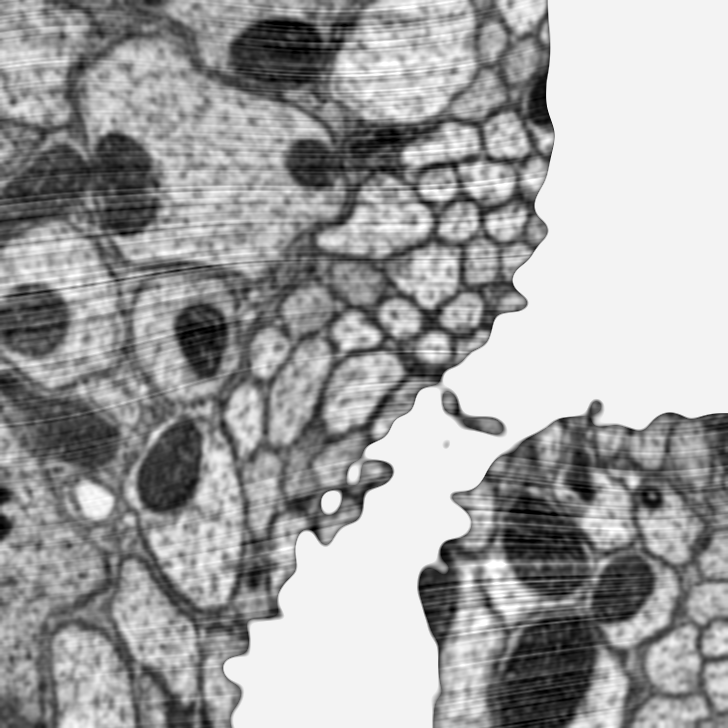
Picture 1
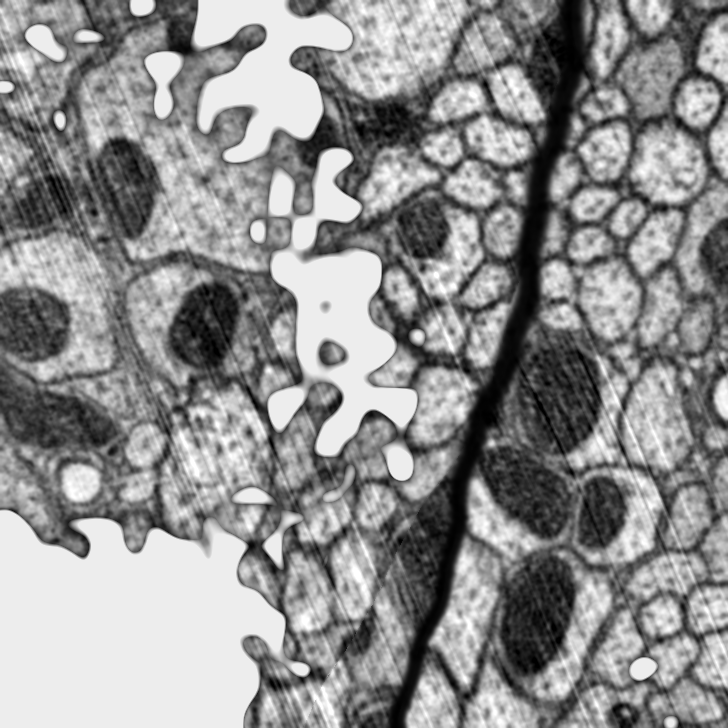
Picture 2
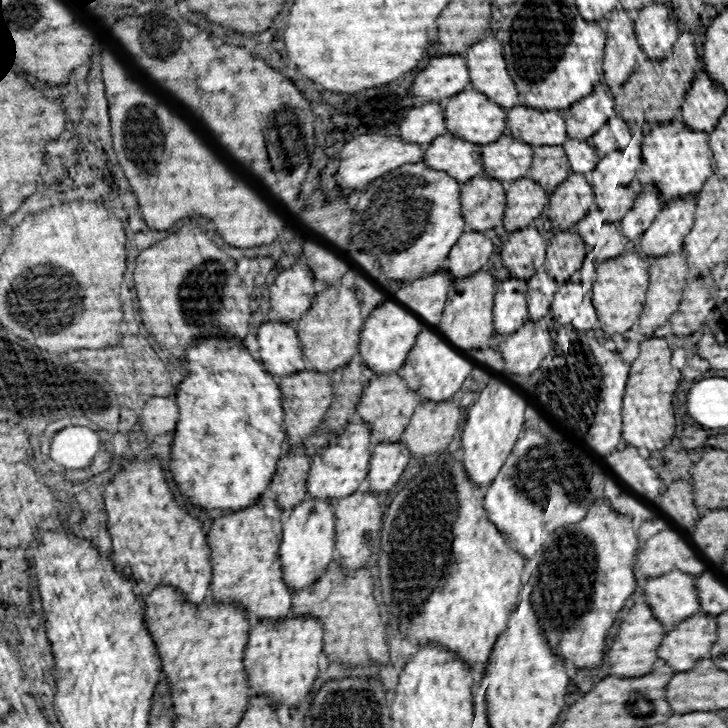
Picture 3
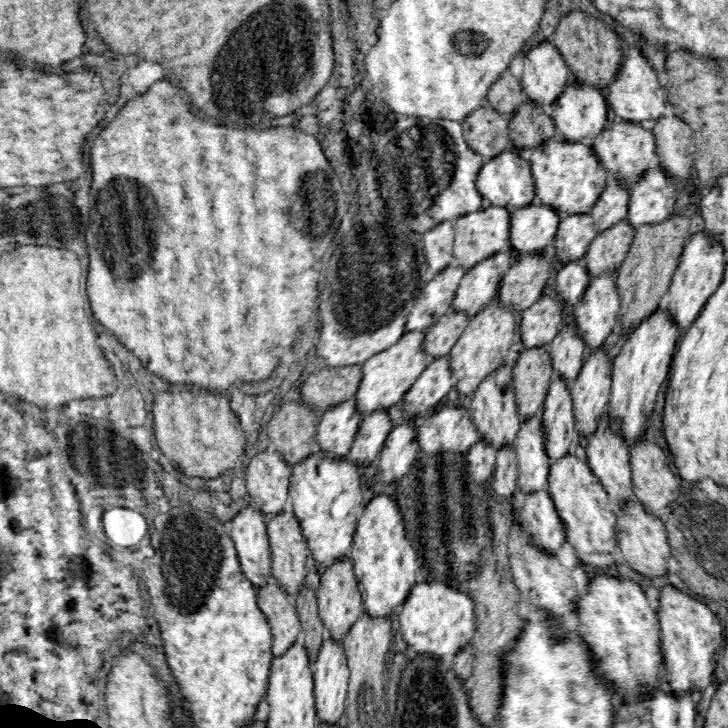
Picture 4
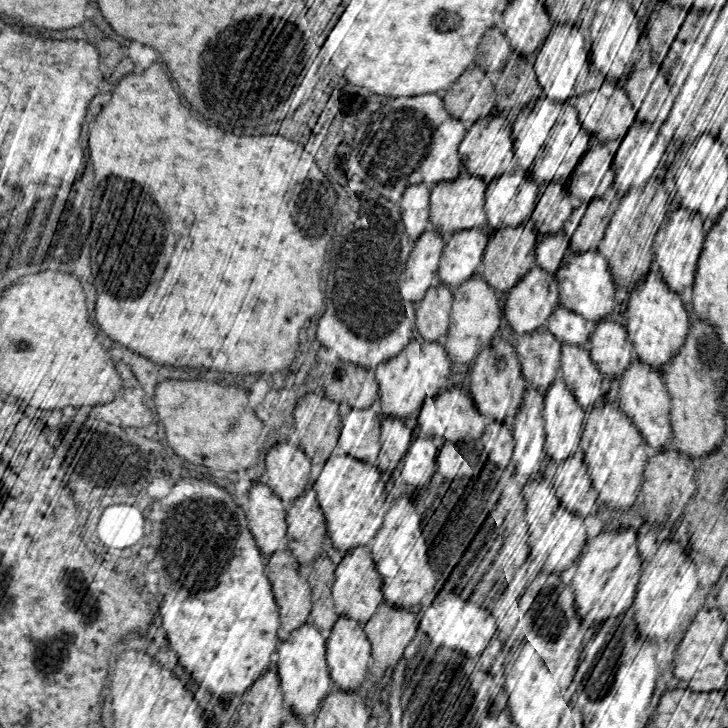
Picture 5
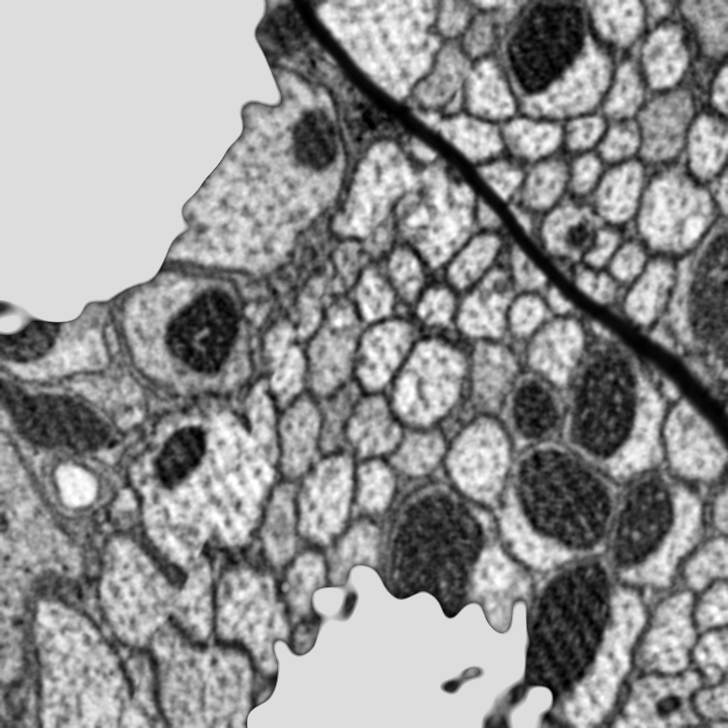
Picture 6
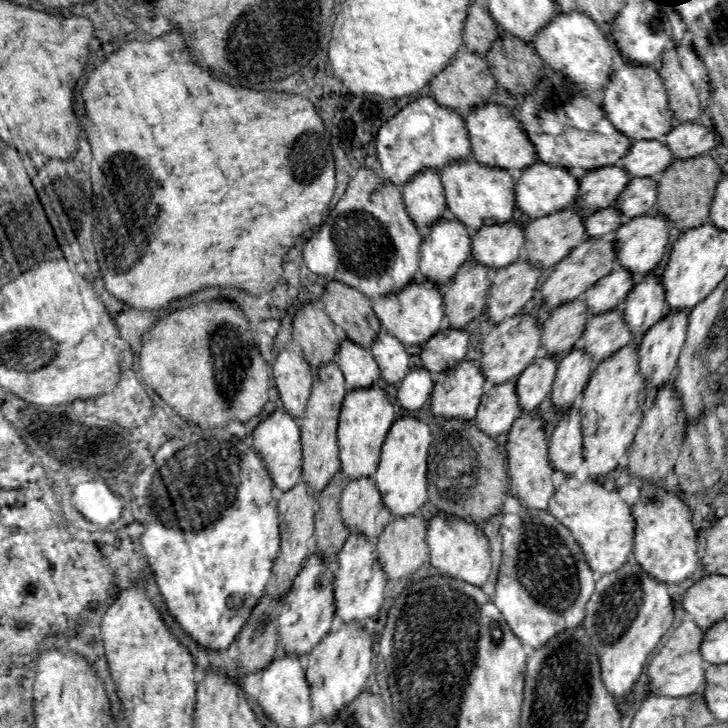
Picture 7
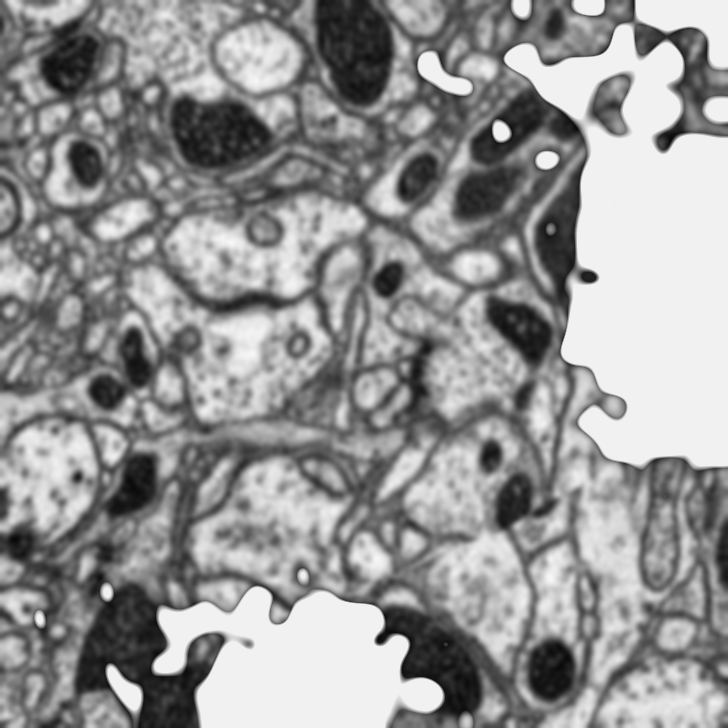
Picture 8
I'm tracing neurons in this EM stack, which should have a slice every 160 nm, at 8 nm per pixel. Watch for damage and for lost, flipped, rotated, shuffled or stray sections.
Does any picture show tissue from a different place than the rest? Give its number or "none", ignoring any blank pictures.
8

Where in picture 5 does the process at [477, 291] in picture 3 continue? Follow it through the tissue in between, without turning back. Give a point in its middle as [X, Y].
[453, 418]

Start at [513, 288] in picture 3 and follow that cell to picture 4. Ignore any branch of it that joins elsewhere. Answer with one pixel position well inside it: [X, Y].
[481, 460]

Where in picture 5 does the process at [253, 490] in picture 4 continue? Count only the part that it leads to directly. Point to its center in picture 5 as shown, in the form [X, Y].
[288, 468]

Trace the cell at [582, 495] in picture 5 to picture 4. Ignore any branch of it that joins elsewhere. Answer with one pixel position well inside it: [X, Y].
[543, 523]

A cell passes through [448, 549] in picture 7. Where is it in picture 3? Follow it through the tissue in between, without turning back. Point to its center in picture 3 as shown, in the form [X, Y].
[492, 429]

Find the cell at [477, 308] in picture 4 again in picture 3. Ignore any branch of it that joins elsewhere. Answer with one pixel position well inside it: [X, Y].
[511, 158]

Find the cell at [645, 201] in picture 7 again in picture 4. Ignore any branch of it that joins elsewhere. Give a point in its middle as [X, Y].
[606, 256]

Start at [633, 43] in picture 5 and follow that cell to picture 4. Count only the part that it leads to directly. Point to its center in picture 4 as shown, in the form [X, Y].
[638, 96]

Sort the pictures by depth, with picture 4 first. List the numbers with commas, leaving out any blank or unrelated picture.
4, 5, 7, 1, 6, 2, 3

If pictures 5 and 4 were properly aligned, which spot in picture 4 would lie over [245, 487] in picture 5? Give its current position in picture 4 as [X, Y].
[228, 481]

